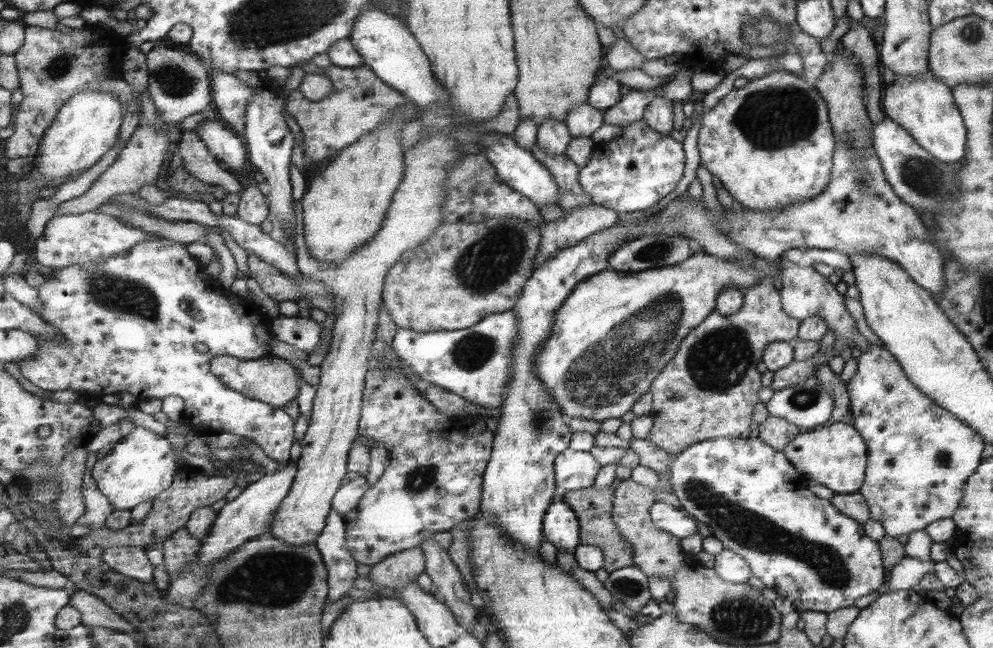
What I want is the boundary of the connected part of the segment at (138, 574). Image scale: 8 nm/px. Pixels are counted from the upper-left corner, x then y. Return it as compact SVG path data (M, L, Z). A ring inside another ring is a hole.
M139 546L114 547L104 550L101 558L113 570L143 583L154 583L154 567L147 551Z

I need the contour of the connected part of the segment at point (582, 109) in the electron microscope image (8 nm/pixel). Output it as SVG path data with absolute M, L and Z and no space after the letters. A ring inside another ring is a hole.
M583 103L569 112L565 119L572 138L597 138L602 130L602 112Z

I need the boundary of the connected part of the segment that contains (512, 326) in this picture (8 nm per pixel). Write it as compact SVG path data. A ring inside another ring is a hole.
M509 309L501 314L485 316L480 323L472 324L461 330L441 330L431 332L413 332L407 328L399 328L392 346L398 357L408 366L408 369L423 382L438 386L464 398L471 404L487 409L500 408L506 384L512 376L512 354L518 342L518 323L515 312Z

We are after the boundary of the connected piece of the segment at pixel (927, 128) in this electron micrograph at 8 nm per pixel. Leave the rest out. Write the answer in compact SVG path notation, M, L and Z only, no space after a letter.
M931 73L923 76L895 76L891 85L882 86L880 109L885 117L901 125L921 148L932 153L937 160L953 163L963 161L965 143L967 143L967 129L963 118L952 97L952 89L938 81Z

